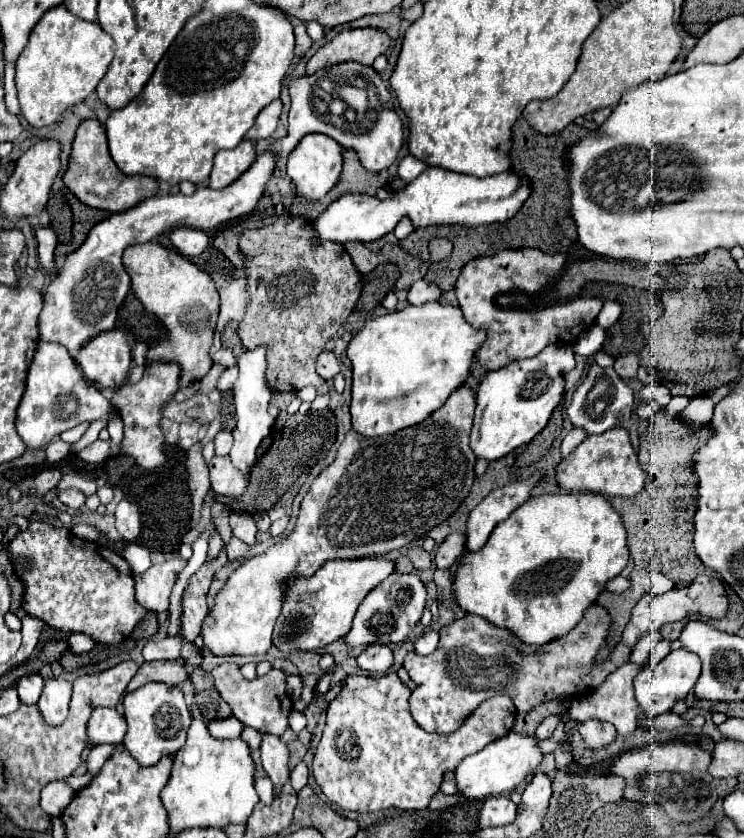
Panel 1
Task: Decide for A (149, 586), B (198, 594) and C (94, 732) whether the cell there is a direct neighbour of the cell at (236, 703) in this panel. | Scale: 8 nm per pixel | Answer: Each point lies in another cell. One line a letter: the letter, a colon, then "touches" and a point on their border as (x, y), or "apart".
A: apart
B: apart
C: apart

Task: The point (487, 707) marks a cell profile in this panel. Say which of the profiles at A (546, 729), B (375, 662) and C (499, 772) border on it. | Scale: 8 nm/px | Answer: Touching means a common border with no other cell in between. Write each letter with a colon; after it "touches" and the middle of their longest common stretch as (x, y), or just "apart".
A: apart
B: touches (380, 675)
C: touches (481, 749)

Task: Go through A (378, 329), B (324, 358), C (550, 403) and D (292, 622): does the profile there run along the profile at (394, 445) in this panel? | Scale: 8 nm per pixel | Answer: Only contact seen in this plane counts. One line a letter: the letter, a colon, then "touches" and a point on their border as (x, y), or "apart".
A: touches (408, 426)
B: apart
C: touches (471, 427)
D: touches (307, 575)

